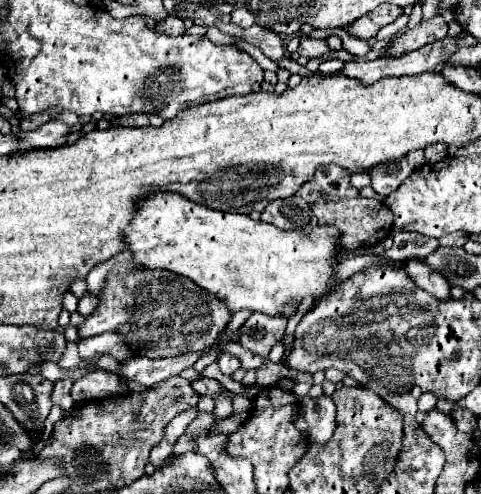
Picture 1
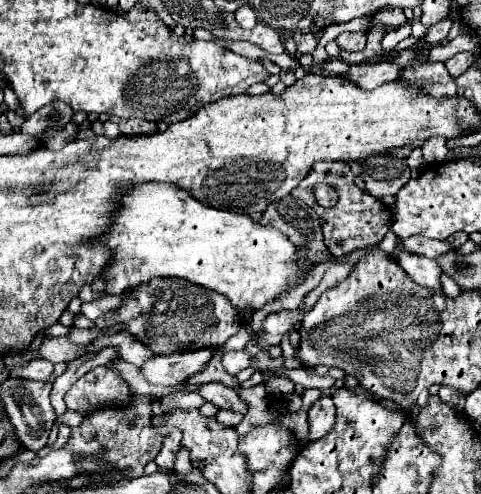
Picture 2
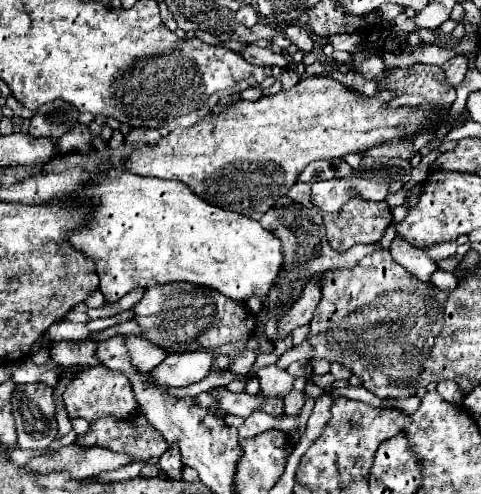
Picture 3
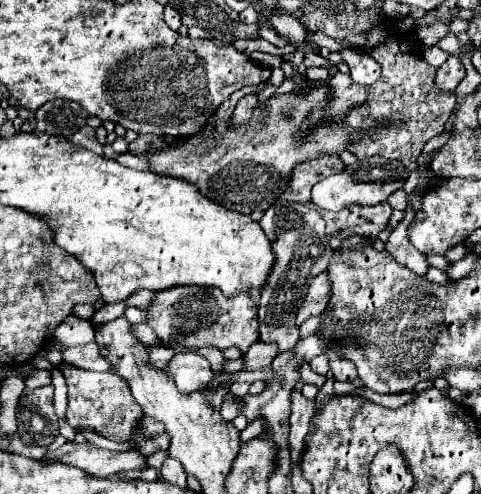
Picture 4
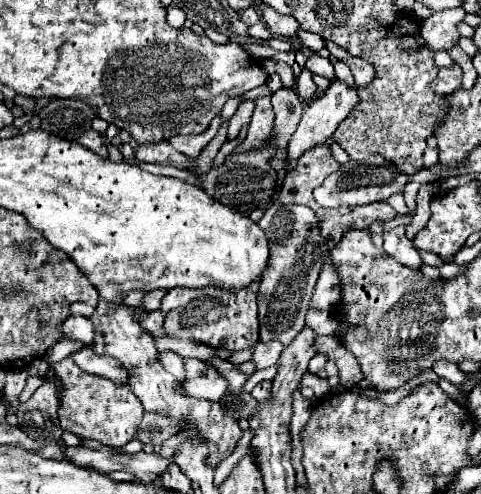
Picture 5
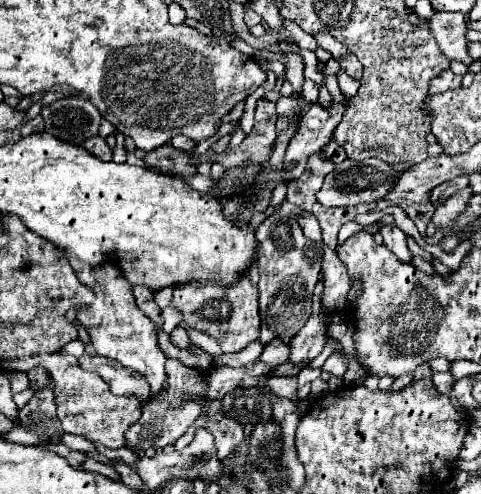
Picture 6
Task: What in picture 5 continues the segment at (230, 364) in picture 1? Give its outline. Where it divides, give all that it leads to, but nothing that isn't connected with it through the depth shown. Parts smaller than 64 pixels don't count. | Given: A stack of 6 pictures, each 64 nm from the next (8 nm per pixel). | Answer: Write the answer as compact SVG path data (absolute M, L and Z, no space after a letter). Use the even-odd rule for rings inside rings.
M272 340L272 342L268 342L268 344L258 342L258 344L254 346L254 356L252 356L252 360L254 360L256 368L276 366L278 360L280 360L282 350L284 350L284 344L278 342L278 340Z

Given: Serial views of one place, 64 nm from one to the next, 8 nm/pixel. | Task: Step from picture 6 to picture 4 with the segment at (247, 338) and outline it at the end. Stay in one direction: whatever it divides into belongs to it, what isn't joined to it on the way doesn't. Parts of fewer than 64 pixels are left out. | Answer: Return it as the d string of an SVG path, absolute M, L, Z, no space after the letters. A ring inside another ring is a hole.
M180 286L156 292L156 300L146 312L150 314L150 328L164 344L172 348L184 346L196 350L214 346L218 350L226 350L230 346L236 346L244 354L254 342L258 342L258 308L248 292L228 298L218 288Z

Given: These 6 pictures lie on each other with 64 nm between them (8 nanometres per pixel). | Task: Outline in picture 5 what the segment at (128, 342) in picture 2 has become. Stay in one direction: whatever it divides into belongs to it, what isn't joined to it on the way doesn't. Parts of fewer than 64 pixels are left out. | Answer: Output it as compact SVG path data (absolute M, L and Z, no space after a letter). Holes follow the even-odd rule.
M162 352L160 362L164 364L164 369L172 374L177 384L182 384L182 380L184 380L184 360L174 352Z

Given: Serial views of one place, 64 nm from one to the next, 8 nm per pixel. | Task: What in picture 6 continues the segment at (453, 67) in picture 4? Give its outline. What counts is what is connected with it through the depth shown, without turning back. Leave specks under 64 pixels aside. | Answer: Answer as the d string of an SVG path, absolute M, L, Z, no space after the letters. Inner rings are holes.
M446 70L442 74L438 74L436 78L430 80L428 84L428 94L438 94L438 92L446 92L452 88L460 88L462 86L462 76L454 74L452 70Z

